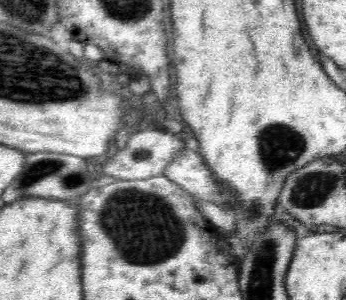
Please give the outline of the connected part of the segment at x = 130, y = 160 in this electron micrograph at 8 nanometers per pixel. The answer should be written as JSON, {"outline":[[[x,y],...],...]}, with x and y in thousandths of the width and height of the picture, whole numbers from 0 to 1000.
{"outline":[[[402,433],[384,440],[364,487],[344,513],[332,513],[312,527],[315,540],[306,547],[280,550],[280,590],[309,583],[327,587],[332,600],[413,600],[436,593],[439,587],[460,587],[474,580],[474,567],[494,547],[494,533],[506,527],[506,513],[535,500],[535,477],[529,463],[517,463],[512,447],[465,433]]]}

